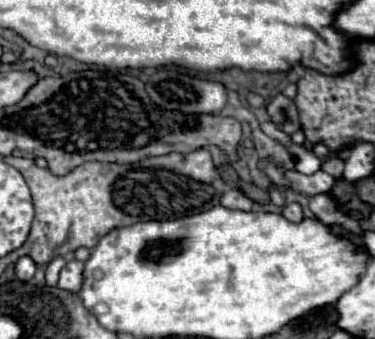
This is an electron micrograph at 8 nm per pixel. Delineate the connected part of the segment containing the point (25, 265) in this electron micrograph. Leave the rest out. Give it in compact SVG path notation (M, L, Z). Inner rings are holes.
M20 257L18 261L16 261L16 277L20 279L20 281L30 281L32 277L34 277L34 273L36 273L36 265L34 265L34 259L32 257Z

